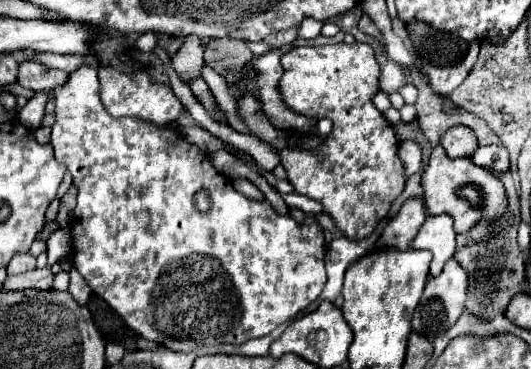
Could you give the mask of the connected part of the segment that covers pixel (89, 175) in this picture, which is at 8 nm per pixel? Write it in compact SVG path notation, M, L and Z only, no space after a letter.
M88 55L86 57L86 63L84 63L84 67L80 67L80 69L76 69L74 73L70 73L70 77L68 77L68 81L66 81L66 85L60 85L58 89L54 89L54 101L56 101L56 123L52 125L52 139L50 139L50 143L52 143L52 147L54 147L54 151L56 151L56 159L58 161L62 161L66 167L68 167L68 171L72 173L72 177L74 177L74 187L78 189L78 205L76 205L76 209L74 209L74 221L72 221L72 259L74 259L74 263L76 263L76 267L78 267L78 271L80 271L80 275L88 281L88 285L90 285L90 289L98 295L98 297L102 297L124 321L126 321L126 325L130 327L130 329L134 329L136 333L140 333L144 339L148 339L148 341L156 341L156 343L160 343L160 345L164 345L164 347L168 347L168 349L172 349L172 351L198 351L198 349L202 349L202 347L210 347L210 345L218 345L218 343L232 343L232 345L242 345L242 343L246 343L246 341L250 341L250 339L256 339L256 337L264 337L264 335L268 335L272 329L276 329L280 323L284 323L284 321L288 321L288 319L294 319L302 309L306 309L318 295L320 295L320 291L324 289L324 283L326 283L326 269L324 269L324 235L322 235L322 231L320 231L320 227L316 225L316 221L314 221L314 217L312 215L306 215L306 219L302 221L302 223L296 223L292 217L284 217L284 215L278 215L272 207L270 207L270 203L258 203L258 201L250 201L250 199L246 199L244 195L240 195L234 187L232 187L232 181L230 179L226 179L222 173L218 173L216 169L214 169L214 165L210 163L210 159L208 159L208 155L204 155L198 147L194 147L194 145L190 145L186 139L182 139L182 135L180 133L176 133L176 131L170 131L170 129L166 129L166 127L154 127L154 125L146 125L144 121L138 121L138 119L130 119L130 117L124 117L124 119L112 119L108 113L106 113L106 109L102 107L102 103L100 103L100 93L98 93L98 77L96 77L96 67L94 65L100 65L98 63L98 59L94 57L94 55Z

